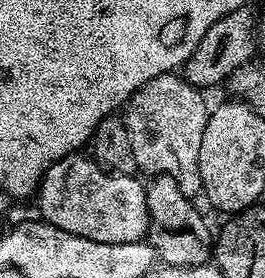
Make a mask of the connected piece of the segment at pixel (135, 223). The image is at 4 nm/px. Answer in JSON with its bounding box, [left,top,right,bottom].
[37,157,147,244]

